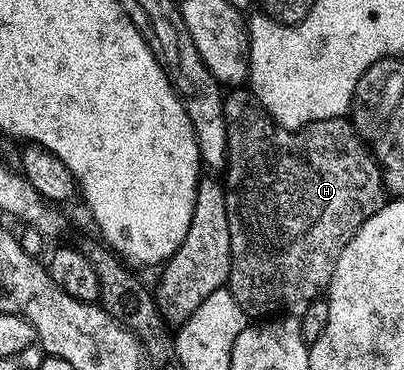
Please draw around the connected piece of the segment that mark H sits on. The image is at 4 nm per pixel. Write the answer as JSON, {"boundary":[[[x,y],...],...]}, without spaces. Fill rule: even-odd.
{"boundary":[[[236,86],[231,89],[232,93],[224,96],[224,121],[228,127],[228,159],[226,171],[223,173],[222,183],[224,185],[224,197],[226,198],[226,222],[230,222],[230,254],[232,265],[228,275],[227,289],[234,294],[234,302],[242,306],[242,310],[249,314],[256,311],[260,314],[301,314],[311,304],[319,301],[325,295],[327,286],[332,281],[332,271],[350,238],[370,218],[381,204],[385,203],[386,193],[384,191],[384,178],[381,165],[377,164],[371,151],[362,141],[356,137],[352,129],[351,119],[330,118],[329,120],[315,120],[304,127],[295,130],[280,127],[259,104],[256,97],[244,86]]]}

